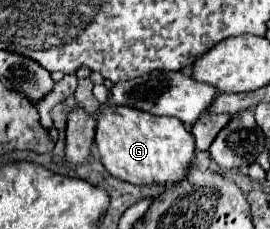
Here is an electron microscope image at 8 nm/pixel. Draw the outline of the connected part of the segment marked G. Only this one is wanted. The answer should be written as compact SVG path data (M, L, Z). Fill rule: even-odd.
M127 106L115 108L115 112L105 110L99 114L95 144L107 172L135 186L181 182L195 158L195 138L183 122L179 122L179 118L159 118Z

